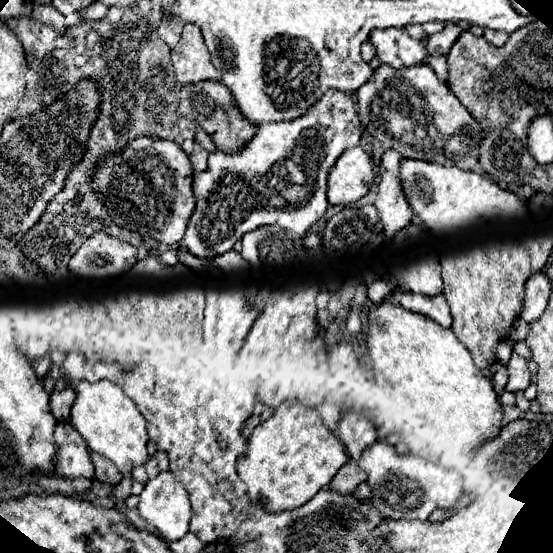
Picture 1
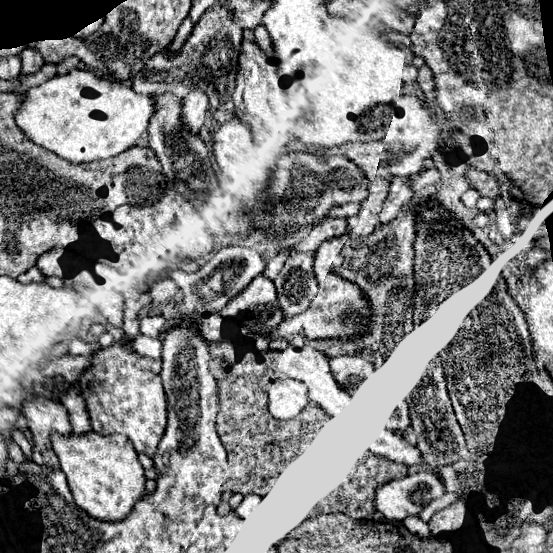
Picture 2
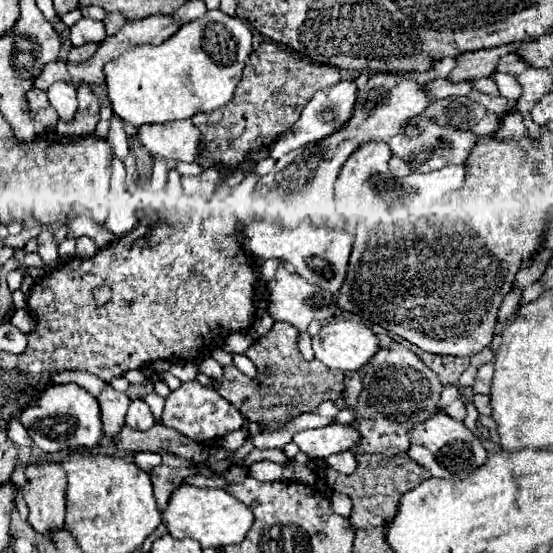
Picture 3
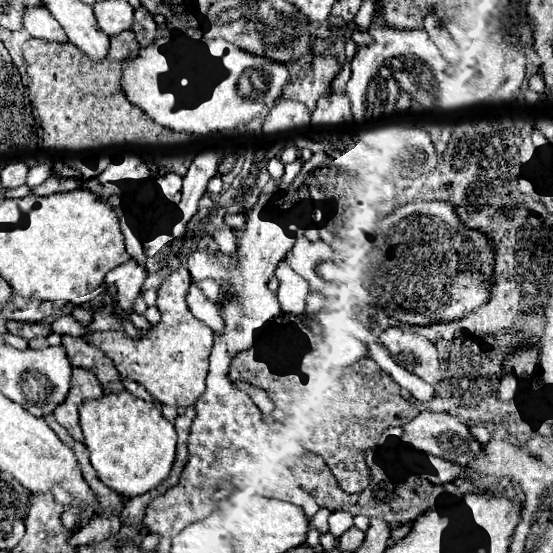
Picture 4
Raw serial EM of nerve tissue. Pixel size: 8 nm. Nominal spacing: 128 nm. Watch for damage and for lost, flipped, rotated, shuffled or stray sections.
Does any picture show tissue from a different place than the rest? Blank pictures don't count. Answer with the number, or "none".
none

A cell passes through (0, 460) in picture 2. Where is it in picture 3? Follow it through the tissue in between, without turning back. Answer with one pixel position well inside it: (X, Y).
(65, 417)

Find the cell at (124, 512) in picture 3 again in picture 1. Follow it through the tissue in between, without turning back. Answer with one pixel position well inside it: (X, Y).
(283, 465)

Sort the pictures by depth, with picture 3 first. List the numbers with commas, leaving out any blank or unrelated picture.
3, 4, 1, 2

